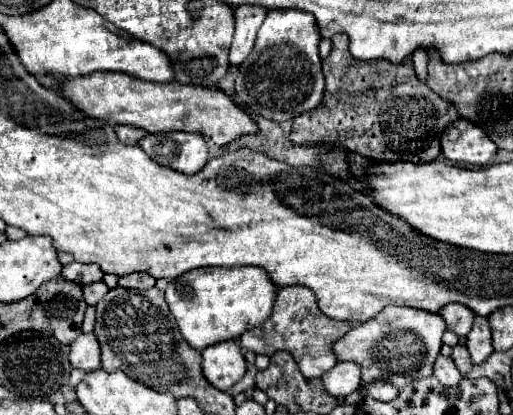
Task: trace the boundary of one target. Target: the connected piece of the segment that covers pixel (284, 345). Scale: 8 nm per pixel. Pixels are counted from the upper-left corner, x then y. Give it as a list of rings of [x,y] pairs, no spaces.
[[[292,285],[292,287],[280,287],[276,289],[276,299],[274,299],[274,309],[272,315],[254,329],[248,329],[246,333],[240,335],[238,343],[242,351],[254,351],[260,355],[274,355],[276,351],[288,351],[298,367],[300,373],[306,379],[316,379],[322,377],[326,371],[330,371],[336,365],[336,355],[332,351],[332,343],[340,337],[344,337],[352,325],[346,321],[336,321],[326,317],[318,307],[316,307],[316,297],[308,287],[302,285]]]

